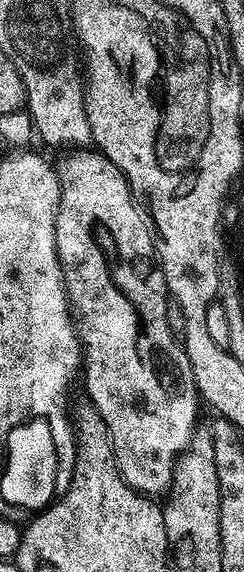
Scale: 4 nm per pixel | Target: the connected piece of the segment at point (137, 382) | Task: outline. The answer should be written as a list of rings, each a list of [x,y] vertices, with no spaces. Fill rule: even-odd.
[[[84,364],[84,380],[86,376],[86,392],[90,395],[89,403],[100,414],[104,426],[110,435],[114,447],[114,457],[118,463],[118,472],[124,482],[135,492],[143,496],[158,498],[162,491],[169,489],[174,483],[174,470],[182,455],[190,447],[191,440],[196,435],[194,423],[198,420],[200,400],[192,398],[170,398],[156,378],[148,378],[146,368],[132,368],[136,372],[108,372],[102,368],[94,368],[92,364]]]

